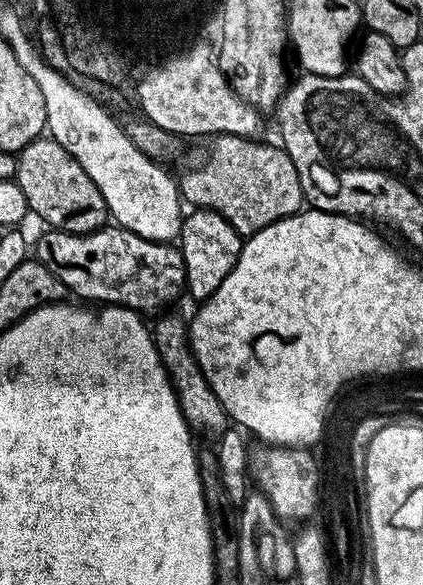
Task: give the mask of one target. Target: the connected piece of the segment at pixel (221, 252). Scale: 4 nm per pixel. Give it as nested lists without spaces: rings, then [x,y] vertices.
[[[190,209],[184,215],[179,237],[179,249],[185,261],[187,294],[197,298],[196,300],[210,298],[215,288],[219,288],[219,284],[227,280],[227,272],[235,268],[242,245],[243,235],[235,232],[235,228],[231,228],[231,224],[223,220],[223,216],[213,210]]]

